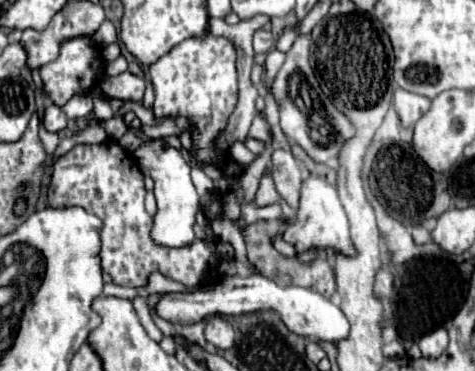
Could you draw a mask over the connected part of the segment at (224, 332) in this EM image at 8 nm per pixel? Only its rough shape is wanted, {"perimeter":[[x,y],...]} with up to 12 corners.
{"perimeter":[[213,316],[205,338],[219,350],[233,346],[233,326]]}

